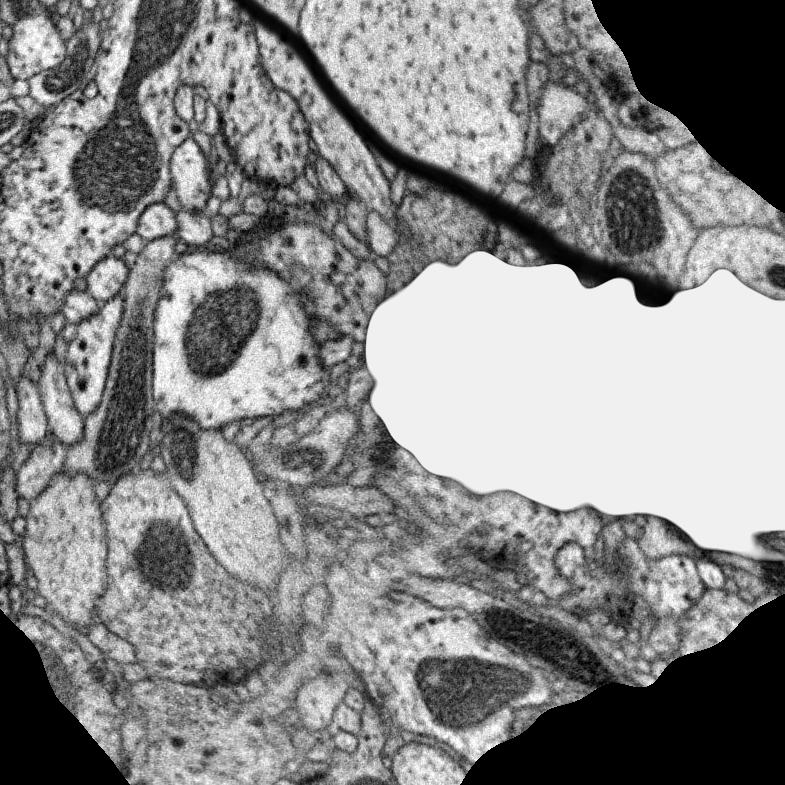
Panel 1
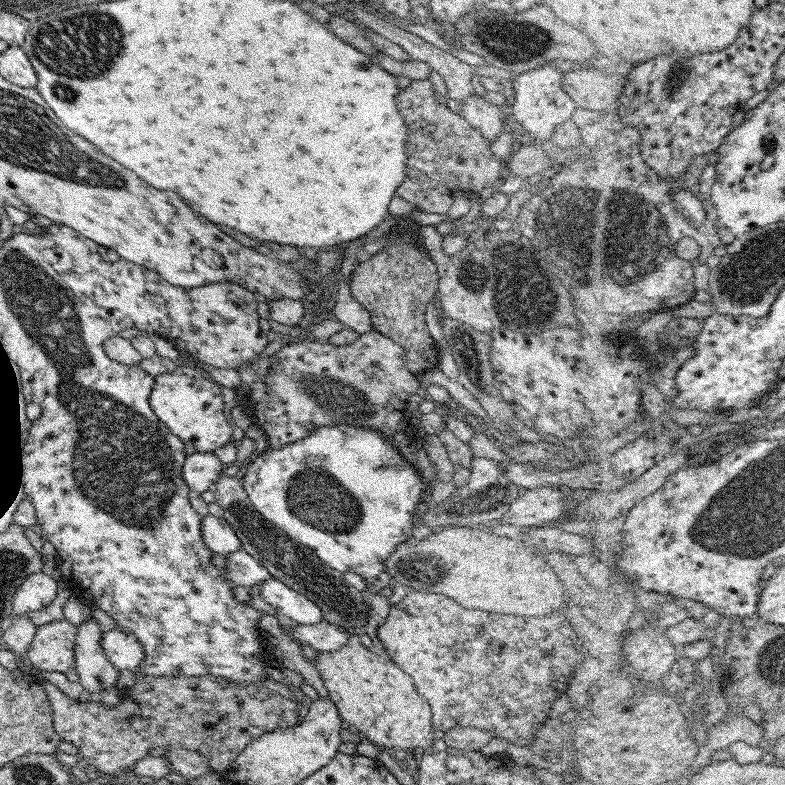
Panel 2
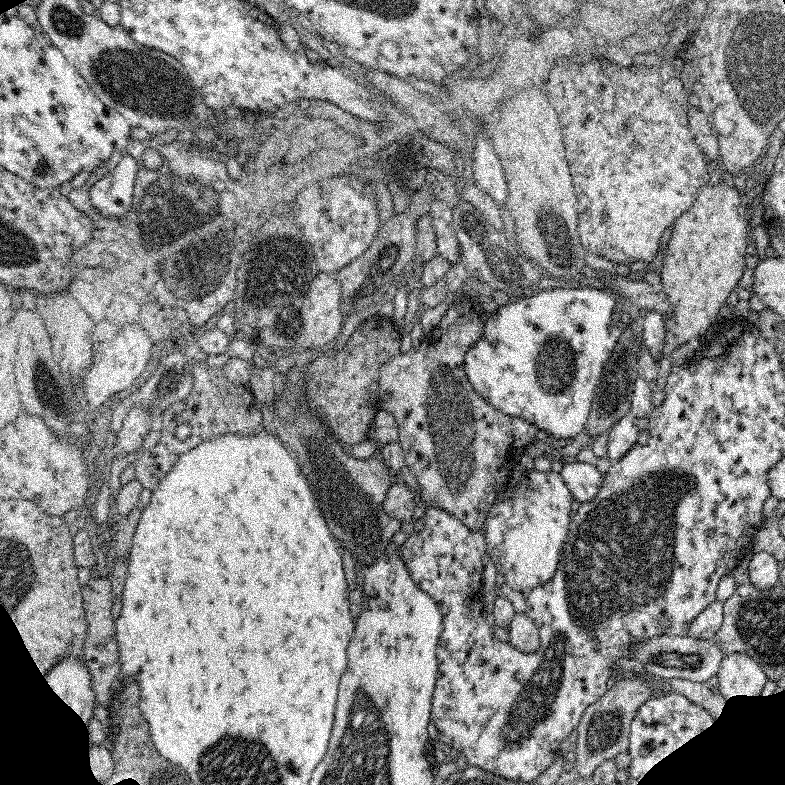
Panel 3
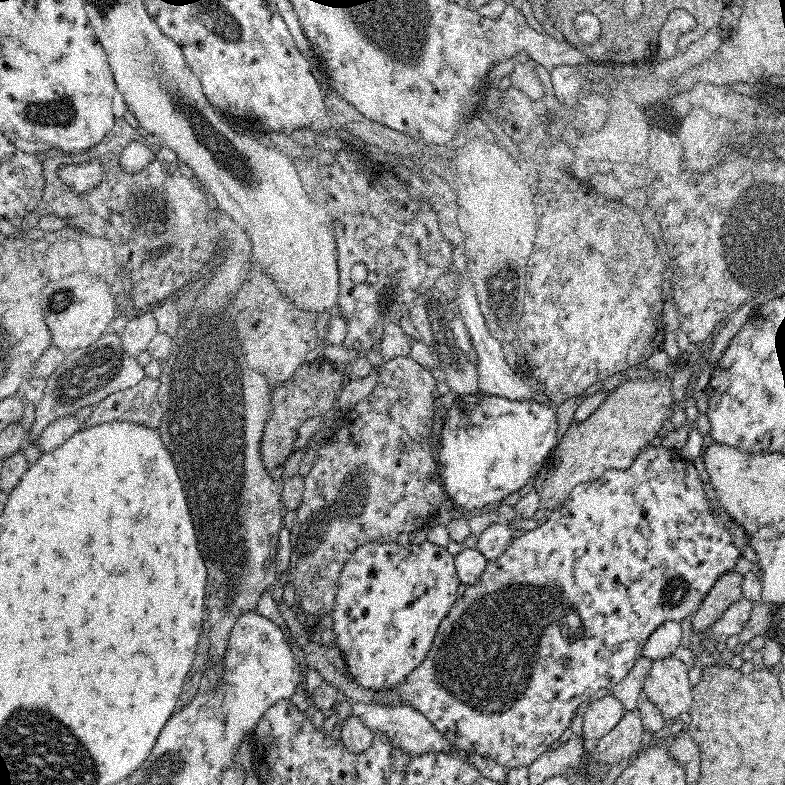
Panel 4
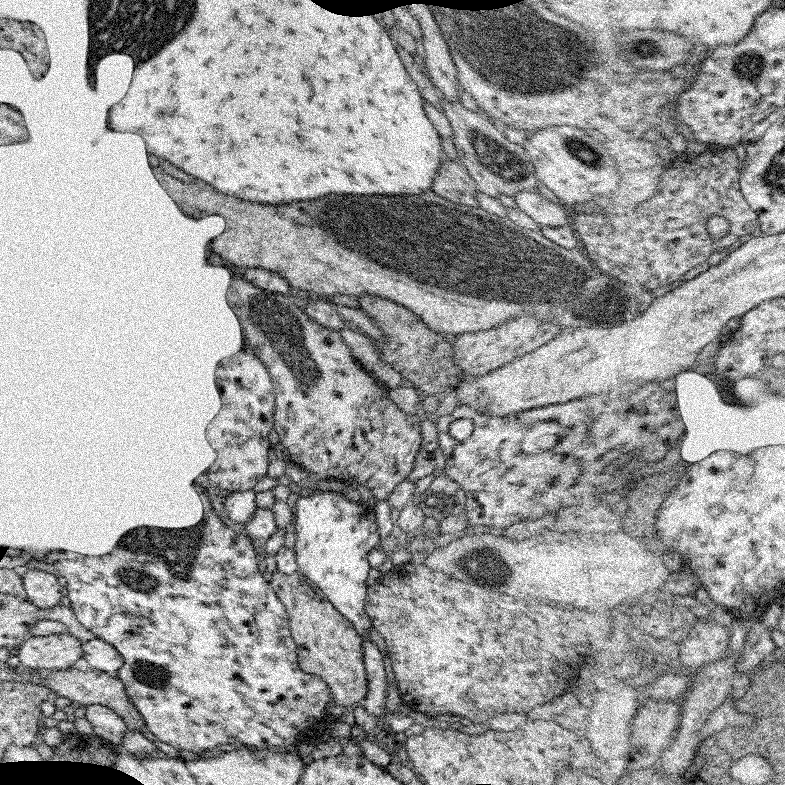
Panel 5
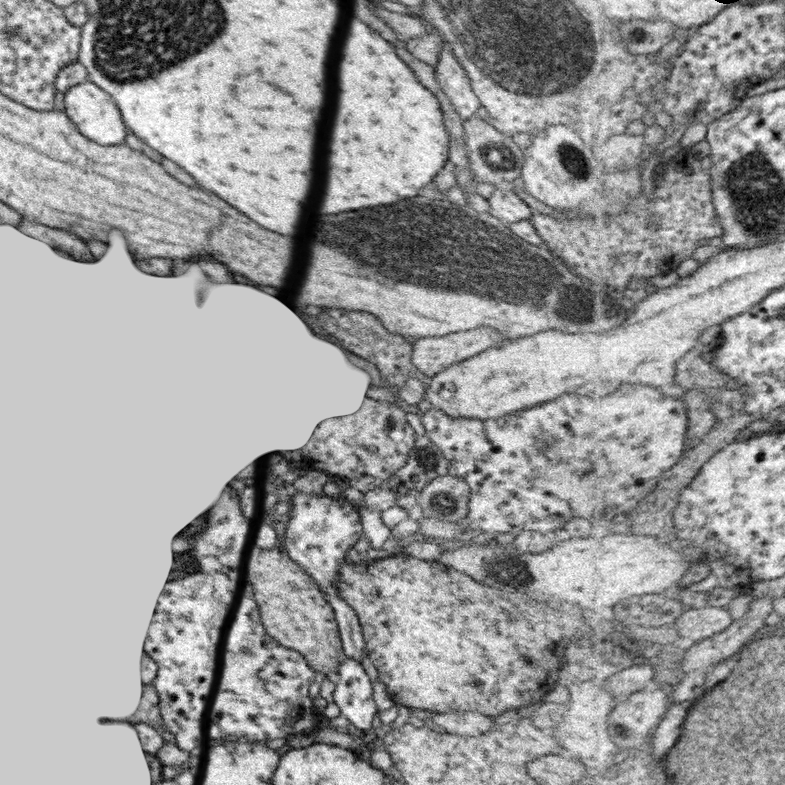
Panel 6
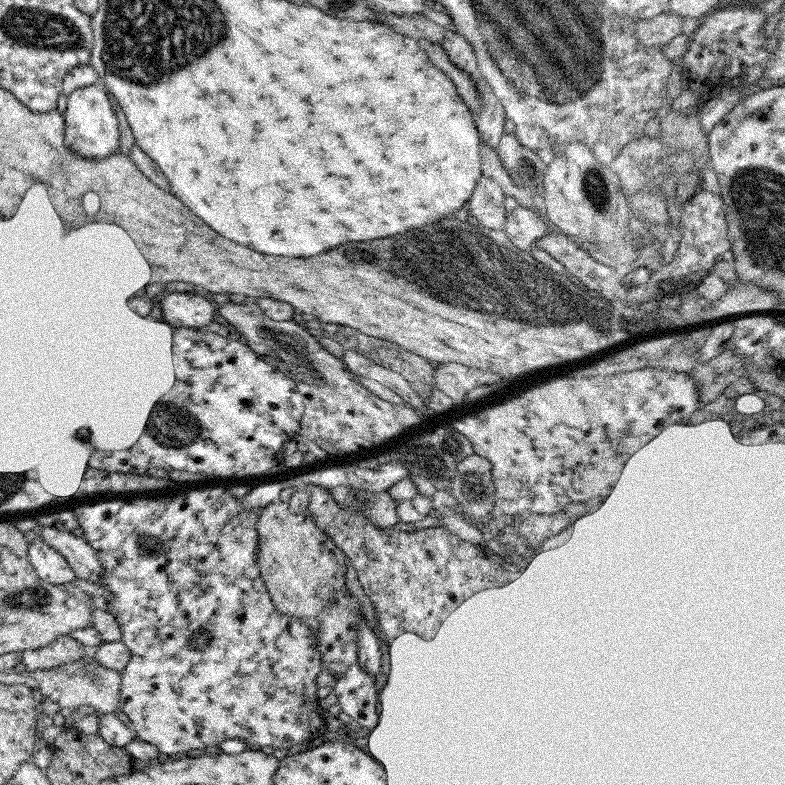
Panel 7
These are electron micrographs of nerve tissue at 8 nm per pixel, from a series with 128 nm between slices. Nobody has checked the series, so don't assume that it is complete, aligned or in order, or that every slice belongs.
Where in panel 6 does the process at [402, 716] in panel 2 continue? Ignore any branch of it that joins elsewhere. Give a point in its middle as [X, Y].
[293, 611]

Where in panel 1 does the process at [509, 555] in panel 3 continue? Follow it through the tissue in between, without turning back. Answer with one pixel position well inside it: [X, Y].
[187, 167]

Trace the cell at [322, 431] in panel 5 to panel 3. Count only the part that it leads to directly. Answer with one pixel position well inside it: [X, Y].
[460, 449]

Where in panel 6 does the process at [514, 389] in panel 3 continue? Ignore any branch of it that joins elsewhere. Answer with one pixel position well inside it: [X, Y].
[320, 530]

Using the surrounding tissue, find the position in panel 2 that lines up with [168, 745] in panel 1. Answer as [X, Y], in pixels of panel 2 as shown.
[588, 767]

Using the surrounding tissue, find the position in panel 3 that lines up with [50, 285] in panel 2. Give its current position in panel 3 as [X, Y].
[504, 718]

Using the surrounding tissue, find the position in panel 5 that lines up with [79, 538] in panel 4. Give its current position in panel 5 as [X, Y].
[322, 76]

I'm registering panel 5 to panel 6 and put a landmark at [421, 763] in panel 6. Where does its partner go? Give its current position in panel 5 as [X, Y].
[440, 762]

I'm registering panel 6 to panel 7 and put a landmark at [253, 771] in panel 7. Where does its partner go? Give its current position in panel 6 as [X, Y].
[249, 767]

